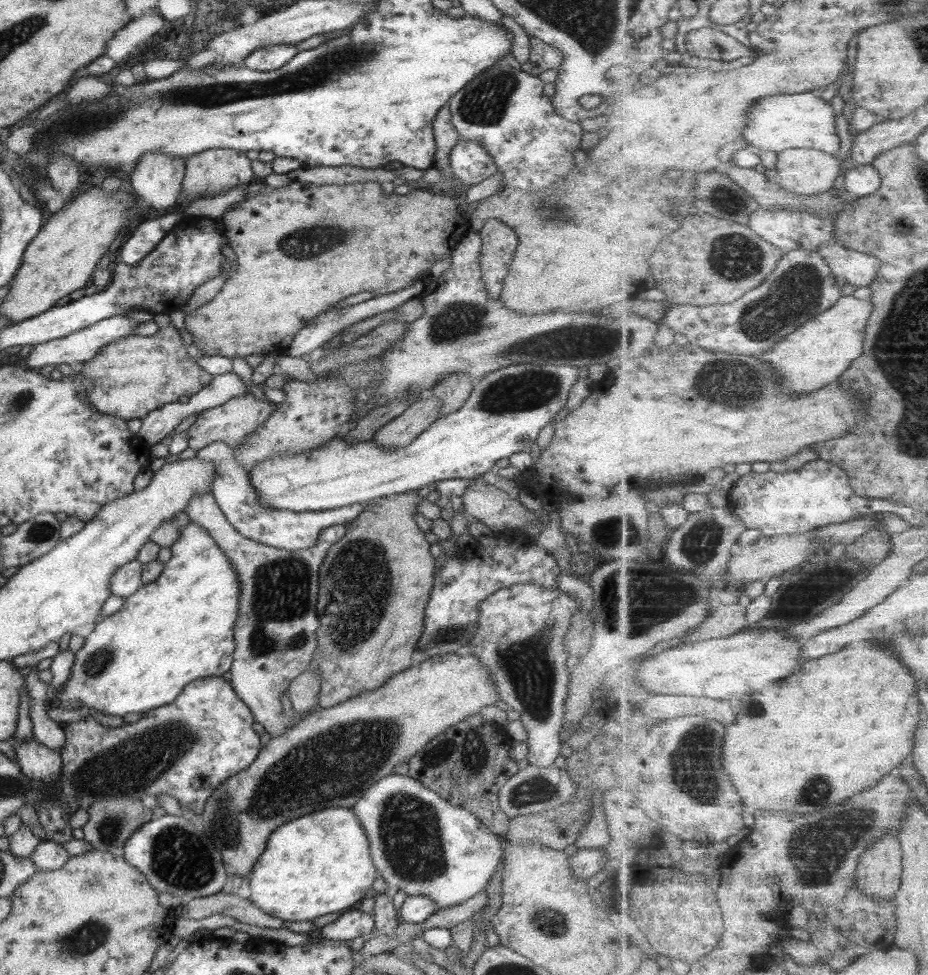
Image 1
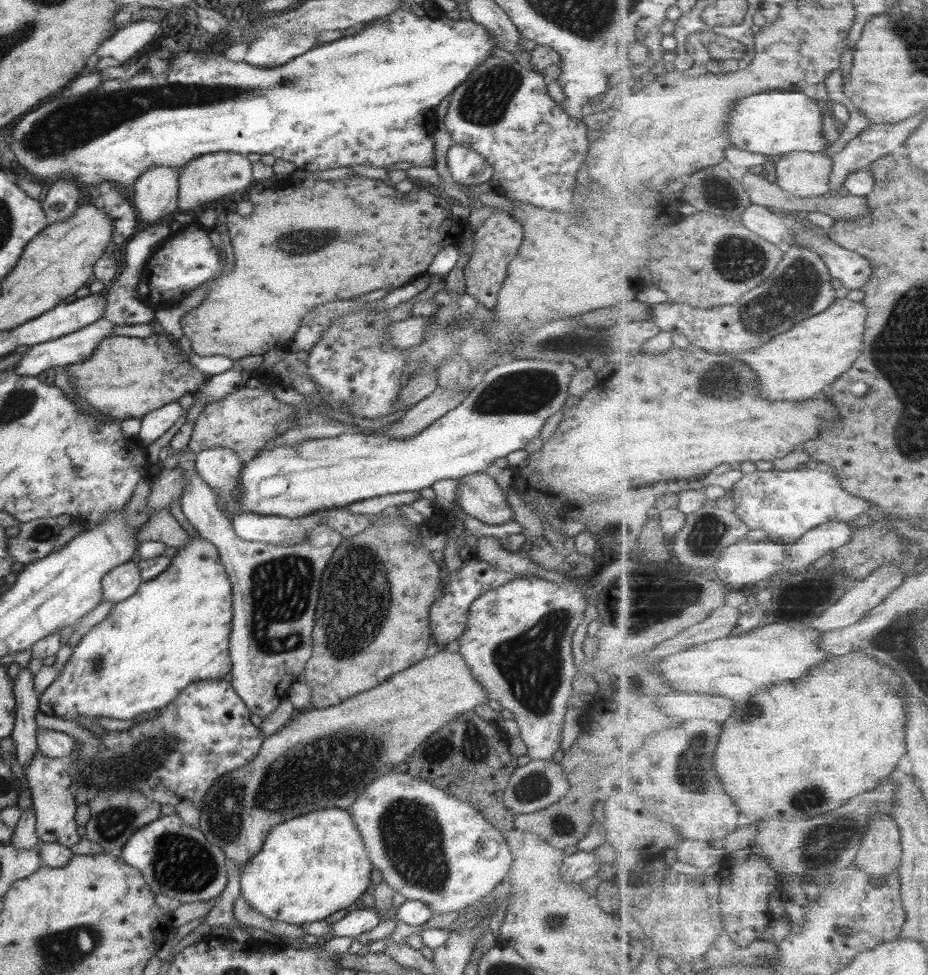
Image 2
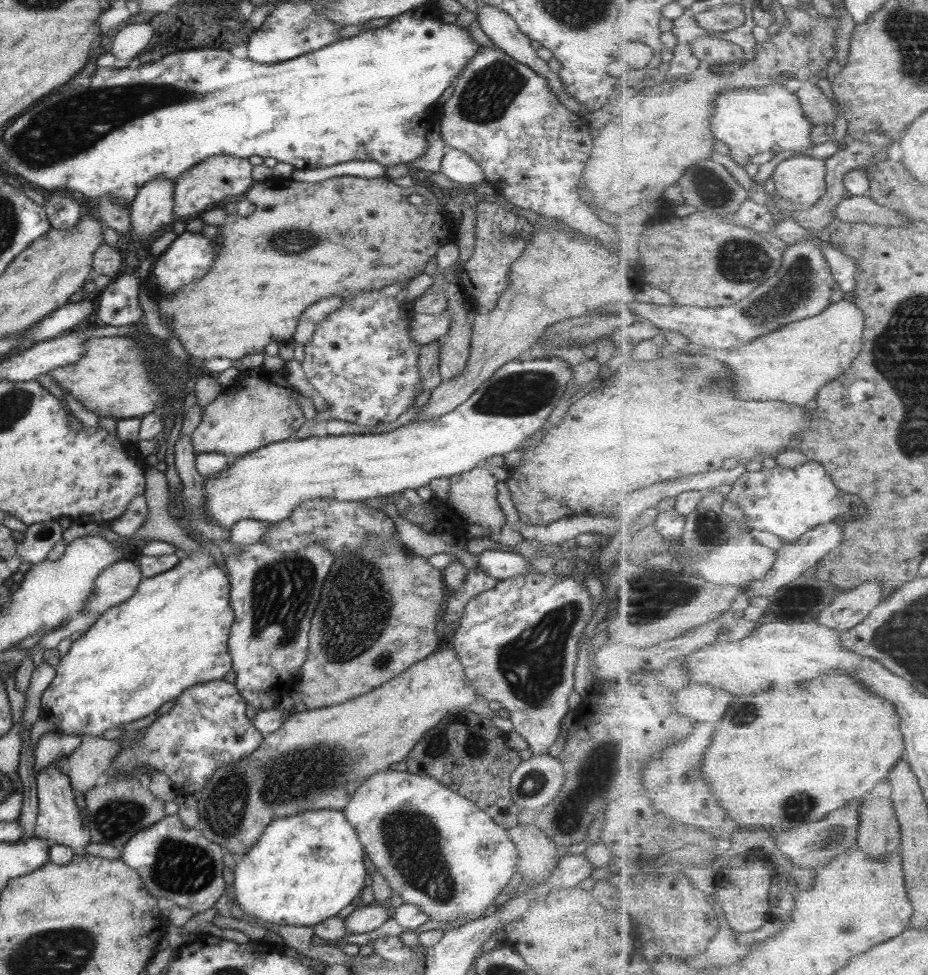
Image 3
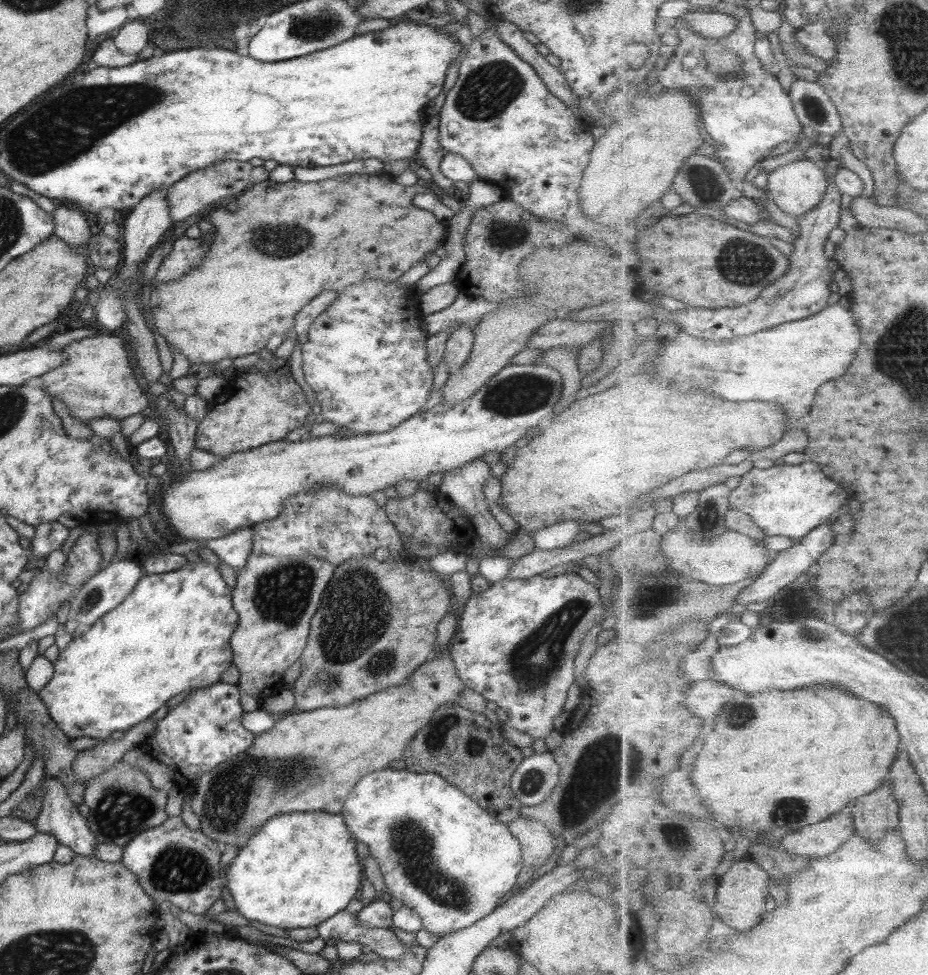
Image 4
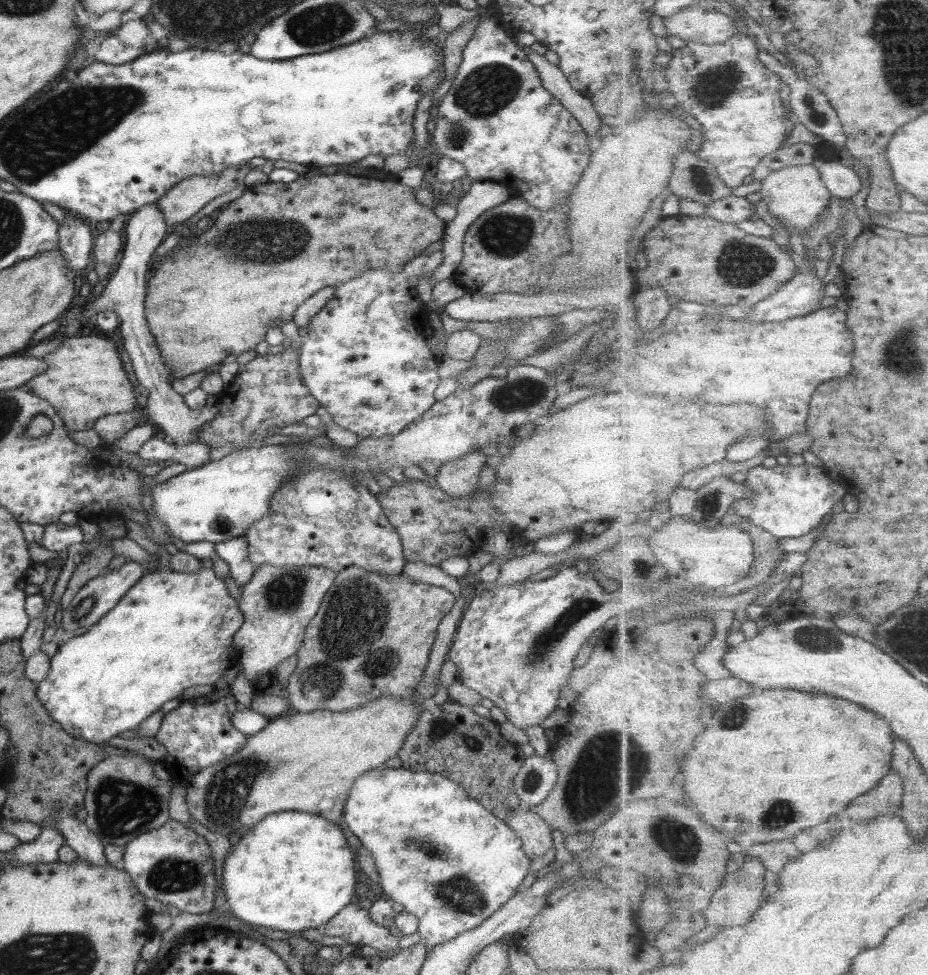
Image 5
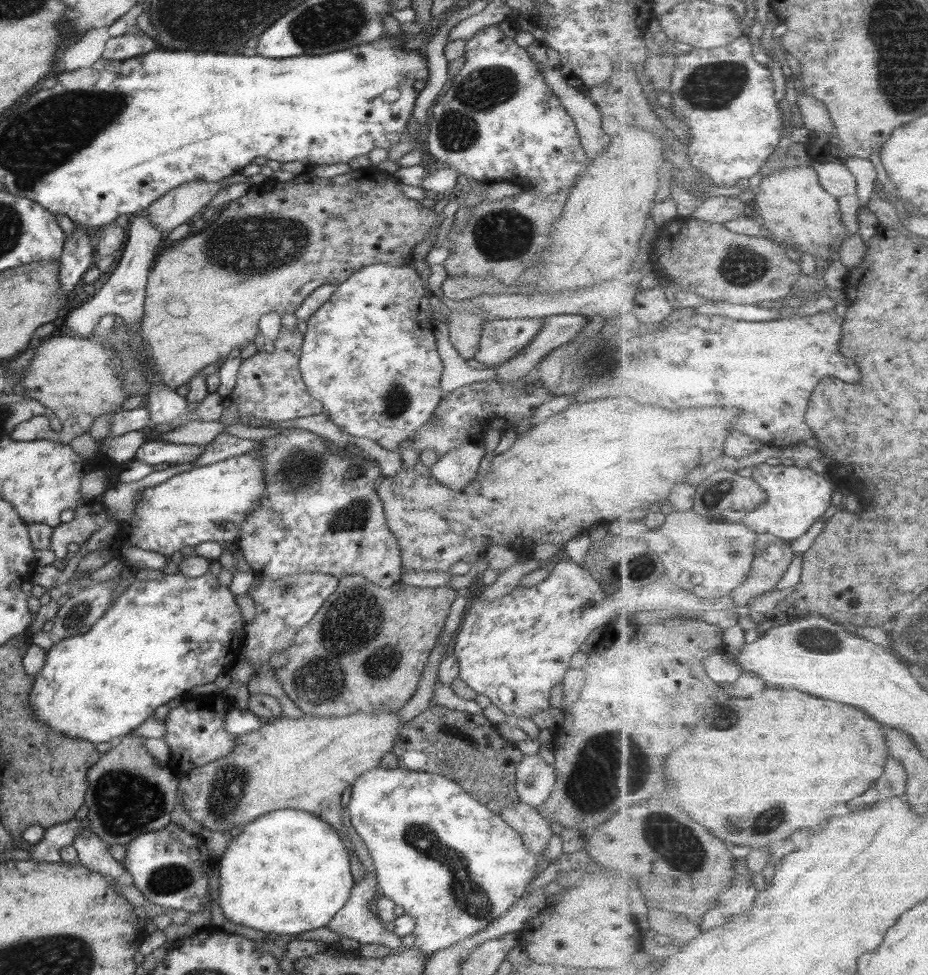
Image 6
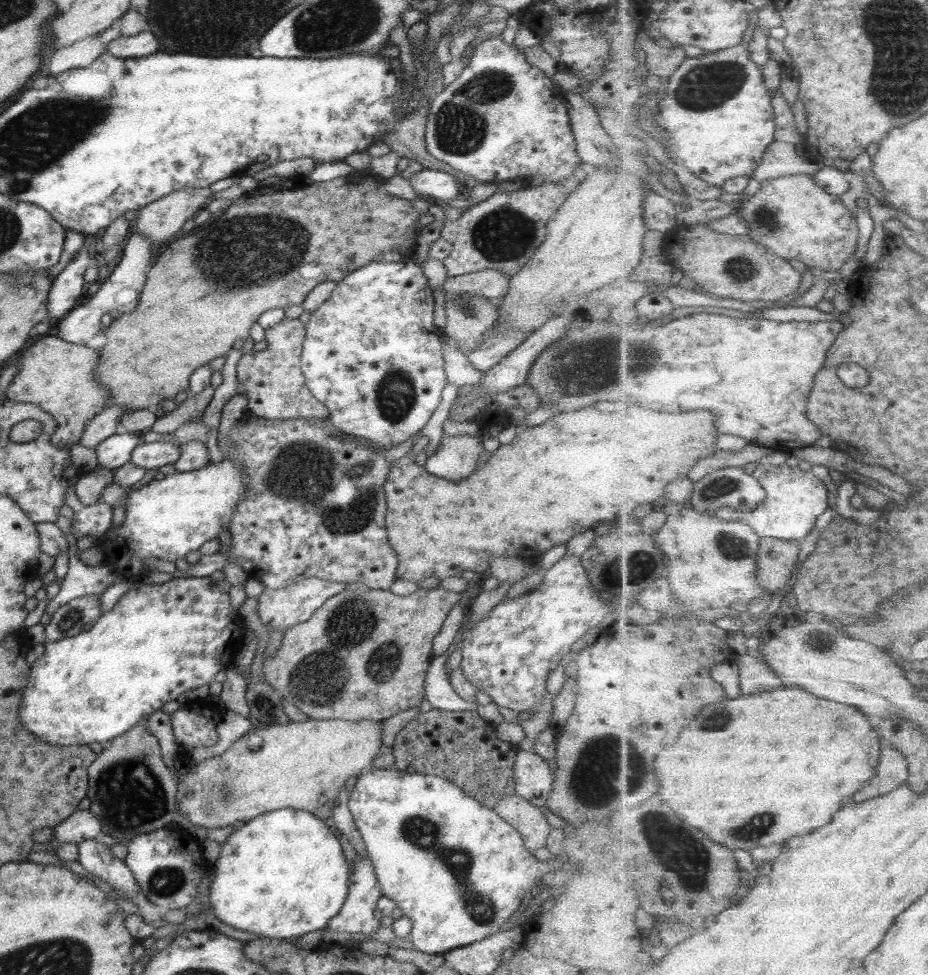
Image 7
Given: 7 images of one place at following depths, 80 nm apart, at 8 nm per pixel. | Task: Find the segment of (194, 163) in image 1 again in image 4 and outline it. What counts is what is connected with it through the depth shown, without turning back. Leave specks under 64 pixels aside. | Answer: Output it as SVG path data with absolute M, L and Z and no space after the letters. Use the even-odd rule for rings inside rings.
M220 160L220 163L186 174L166 188L166 199L169 205L169 218L174 224L183 222L187 217L195 215L205 206L221 203L227 196L236 198L251 184L249 174L252 166L247 162L236 160Z

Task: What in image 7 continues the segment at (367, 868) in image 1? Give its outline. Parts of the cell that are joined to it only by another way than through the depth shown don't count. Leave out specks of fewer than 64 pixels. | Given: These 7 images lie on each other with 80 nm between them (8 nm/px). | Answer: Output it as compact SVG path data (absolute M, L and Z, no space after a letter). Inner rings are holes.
M280 808L271 812L261 813L257 815L257 818L253 817L251 820L247 820L242 827L237 829L237 831L233 831L221 844L218 857L210 867L215 874L210 884L210 893L208 895L209 910L207 914L231 927L234 933L237 932L237 934L245 938L251 938L251 932L253 932L254 938L291 941L296 937L301 937L303 934L325 929L329 920L337 915L347 897L350 868L347 866L343 853L341 853L341 845L335 836L335 831L328 822L322 821L320 818L301 809Z

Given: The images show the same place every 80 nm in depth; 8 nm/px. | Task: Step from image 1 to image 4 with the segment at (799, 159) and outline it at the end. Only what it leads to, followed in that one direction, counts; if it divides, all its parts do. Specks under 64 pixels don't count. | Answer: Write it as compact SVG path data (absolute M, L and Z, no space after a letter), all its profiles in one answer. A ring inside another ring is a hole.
M809 159L798 160L791 164L784 164L768 174L768 193L777 207L790 214L798 223L798 218L819 206L828 191L828 176L824 165Z

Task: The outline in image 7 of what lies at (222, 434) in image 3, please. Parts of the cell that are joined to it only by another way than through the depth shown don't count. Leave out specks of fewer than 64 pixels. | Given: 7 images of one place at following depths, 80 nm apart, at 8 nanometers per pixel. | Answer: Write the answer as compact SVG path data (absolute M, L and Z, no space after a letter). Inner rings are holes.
M283 317L278 323L264 330L266 349L241 355L236 366L236 382L241 384L247 400L246 412L267 421L317 418L327 419L328 410L311 396L305 386L300 369L300 352L304 339L304 325L299 319Z

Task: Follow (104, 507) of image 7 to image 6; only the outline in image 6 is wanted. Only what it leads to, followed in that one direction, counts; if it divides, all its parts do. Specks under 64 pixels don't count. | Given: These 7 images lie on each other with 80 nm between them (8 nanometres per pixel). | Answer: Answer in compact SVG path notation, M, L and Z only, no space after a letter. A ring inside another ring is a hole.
M101 505L75 506L73 519L67 523L59 523L52 527L49 550L55 553L55 560L65 558L67 544L81 545L94 530L101 528L108 516L102 511Z

